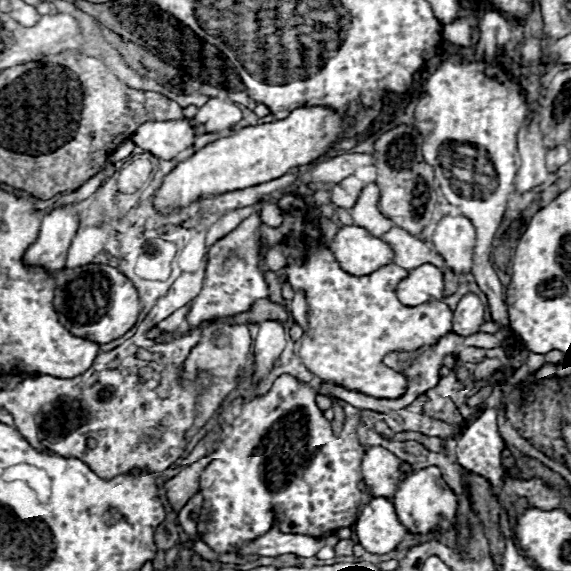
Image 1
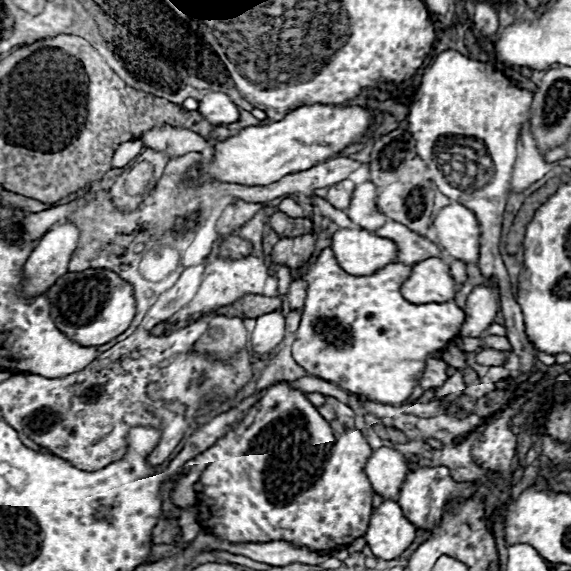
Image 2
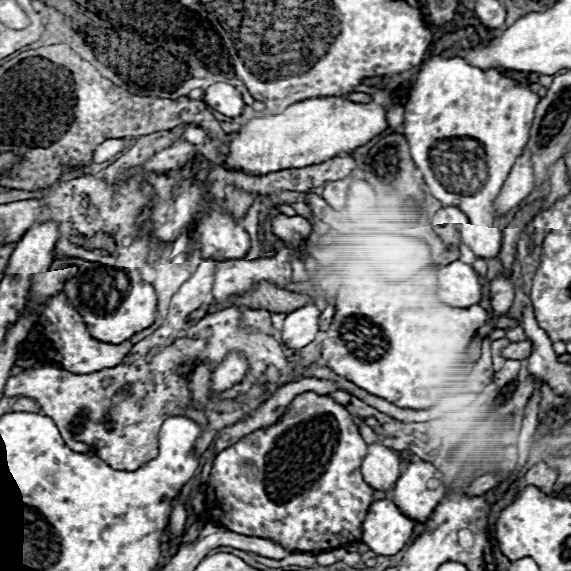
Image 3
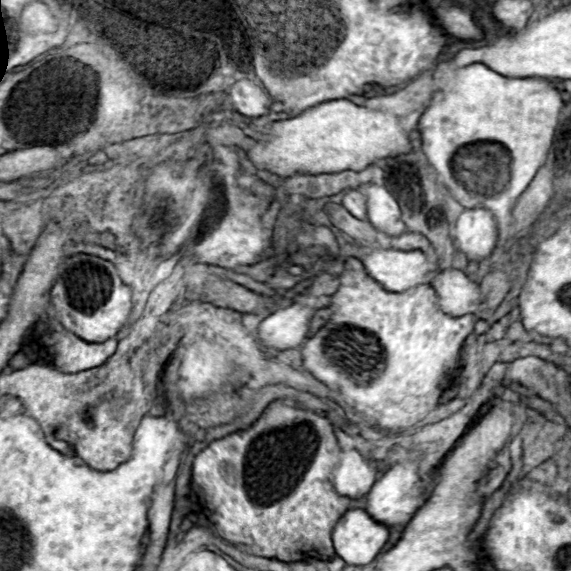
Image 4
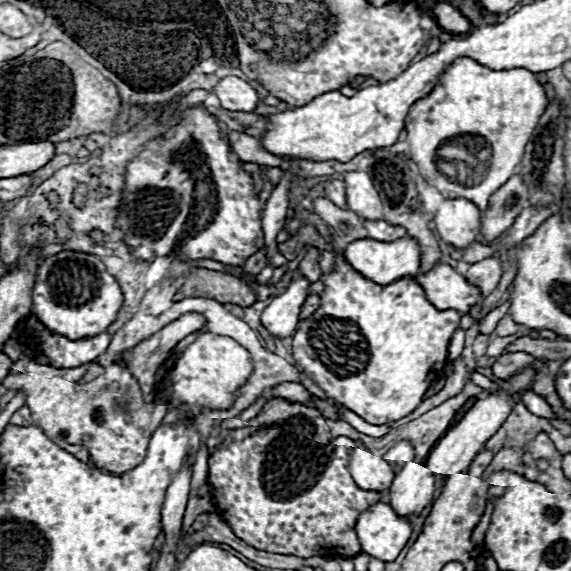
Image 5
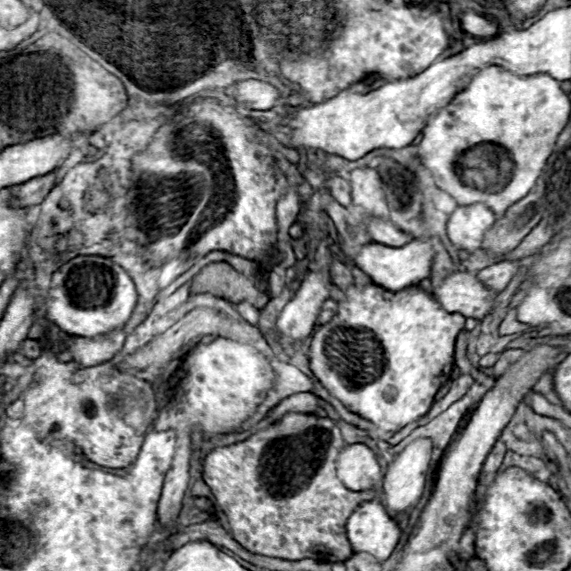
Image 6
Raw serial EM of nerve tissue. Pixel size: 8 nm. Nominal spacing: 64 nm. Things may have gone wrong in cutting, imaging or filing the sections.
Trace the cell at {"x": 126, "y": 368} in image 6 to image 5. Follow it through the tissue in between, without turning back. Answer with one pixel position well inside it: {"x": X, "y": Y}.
{"x": 142, "y": 362}

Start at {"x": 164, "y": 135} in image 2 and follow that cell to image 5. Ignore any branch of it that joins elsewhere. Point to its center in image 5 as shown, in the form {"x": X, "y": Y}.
{"x": 249, "y": 148}

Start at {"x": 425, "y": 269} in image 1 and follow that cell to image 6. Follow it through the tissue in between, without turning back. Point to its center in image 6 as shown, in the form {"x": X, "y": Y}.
{"x": 463, "y": 294}

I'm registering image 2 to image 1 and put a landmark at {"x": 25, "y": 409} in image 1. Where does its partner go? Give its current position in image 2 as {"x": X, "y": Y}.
{"x": 12, "y": 407}

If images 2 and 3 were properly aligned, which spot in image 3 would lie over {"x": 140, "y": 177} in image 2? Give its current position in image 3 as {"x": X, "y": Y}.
{"x": 127, "y": 172}

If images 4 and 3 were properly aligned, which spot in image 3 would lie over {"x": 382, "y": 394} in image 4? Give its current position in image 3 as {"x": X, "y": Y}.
{"x": 393, "y": 385}

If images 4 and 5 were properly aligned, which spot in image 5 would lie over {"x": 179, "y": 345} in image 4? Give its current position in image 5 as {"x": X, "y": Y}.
{"x": 181, "y": 345}

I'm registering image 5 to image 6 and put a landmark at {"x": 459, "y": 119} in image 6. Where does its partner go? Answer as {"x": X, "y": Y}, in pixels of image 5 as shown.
{"x": 439, "y": 114}

